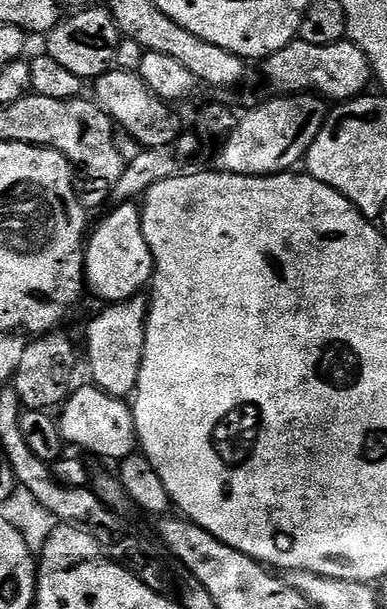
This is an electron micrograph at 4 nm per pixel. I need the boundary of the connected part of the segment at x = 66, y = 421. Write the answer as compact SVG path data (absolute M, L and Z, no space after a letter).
M94 384L72 389L61 406L63 415L57 421L63 441L68 447L88 450L99 458L122 460L136 453L135 412L124 399L114 398Z

